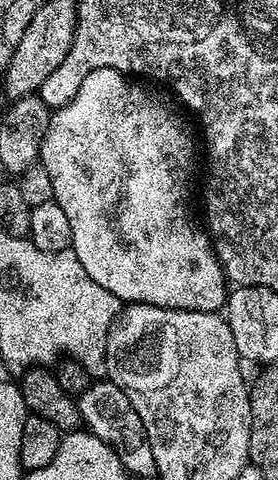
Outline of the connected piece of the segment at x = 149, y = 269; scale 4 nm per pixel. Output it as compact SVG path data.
M100 69L91 71L87 79L79 87L75 99L61 109L52 110L52 117L41 140L39 165L45 170L45 175L53 187L52 200L63 207L67 220L71 223L73 236L72 251L82 263L83 268L101 287L105 287L111 295L115 295L121 303L136 303L138 305L158 305L164 309L186 309L187 311L203 311L216 313L226 304L227 278L221 269L221 261L213 250L213 242L202 222L193 214L193 176L197 173L197 149L199 153L199 137L189 126L186 114L172 100L168 101L161 93L156 93L148 84L137 79L130 79L117 69Z

